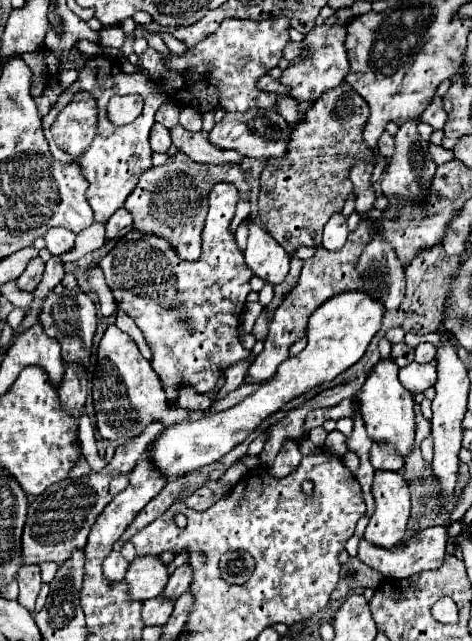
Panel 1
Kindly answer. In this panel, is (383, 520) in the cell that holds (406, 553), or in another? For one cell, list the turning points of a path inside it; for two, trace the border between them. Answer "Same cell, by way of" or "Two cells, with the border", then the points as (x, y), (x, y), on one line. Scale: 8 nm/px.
Two cells, with the border (364, 538), (366, 538), (366, 541), (386, 549), (396, 548), (405, 538)

